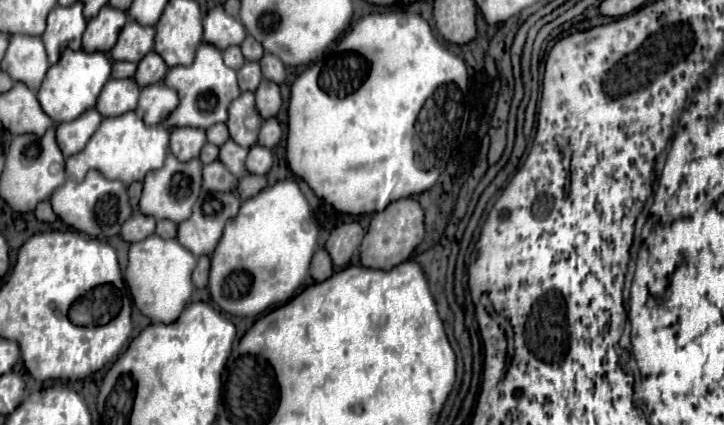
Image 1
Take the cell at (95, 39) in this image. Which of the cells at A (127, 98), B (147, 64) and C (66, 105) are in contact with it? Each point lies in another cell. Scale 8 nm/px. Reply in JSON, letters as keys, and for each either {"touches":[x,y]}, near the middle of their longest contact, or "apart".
{"A":"apart","B":"apart","C":{"touches":[94,50]}}

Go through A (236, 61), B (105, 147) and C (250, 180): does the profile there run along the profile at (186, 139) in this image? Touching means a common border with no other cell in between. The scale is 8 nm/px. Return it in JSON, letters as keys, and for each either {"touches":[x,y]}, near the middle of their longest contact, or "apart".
{"A":"apart","B":{"touches":[168,140]},"C":"apart"}

